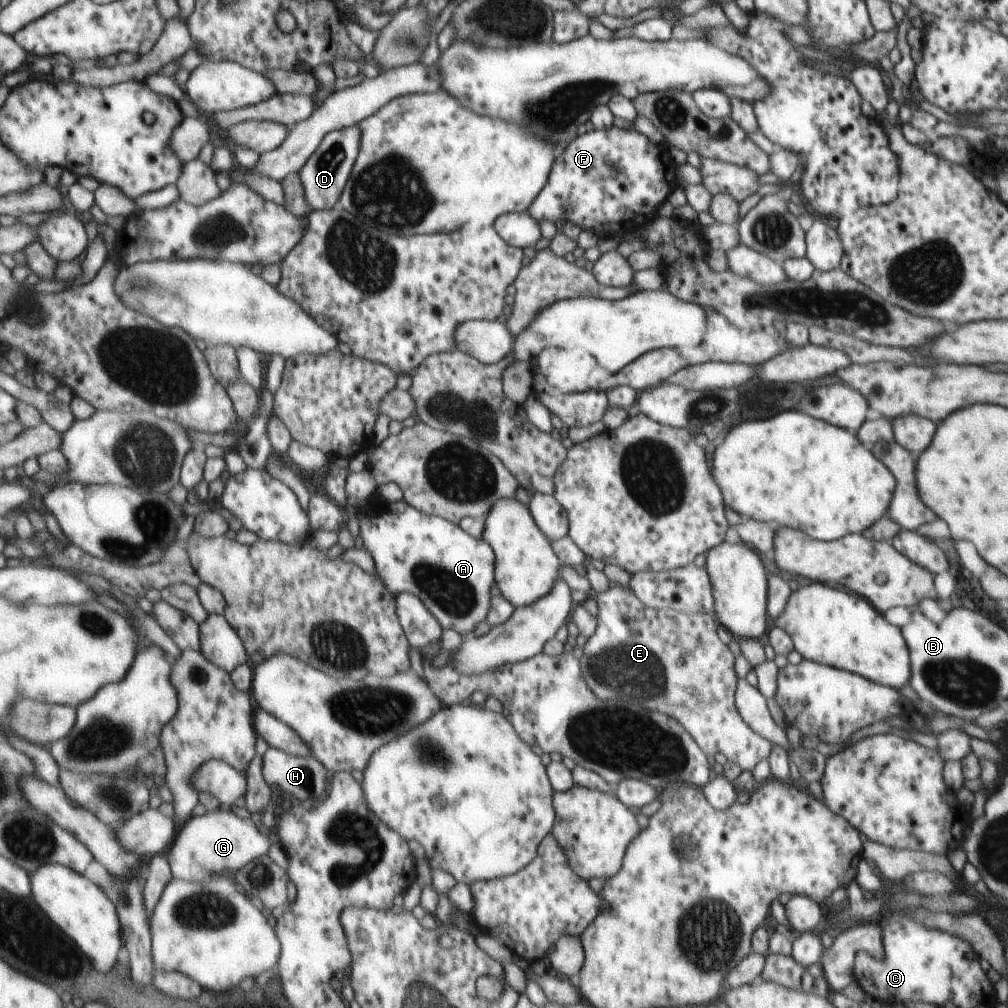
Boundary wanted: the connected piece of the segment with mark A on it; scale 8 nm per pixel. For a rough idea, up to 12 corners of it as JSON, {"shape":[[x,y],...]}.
{"shape":[[371,495],[362,547],[465,637],[488,614],[495,555],[456,523]]}

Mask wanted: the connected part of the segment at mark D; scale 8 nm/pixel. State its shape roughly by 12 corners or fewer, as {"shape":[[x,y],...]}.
{"shape":[[359,126],[334,130],[298,173],[312,211],[329,210],[351,178]]}

